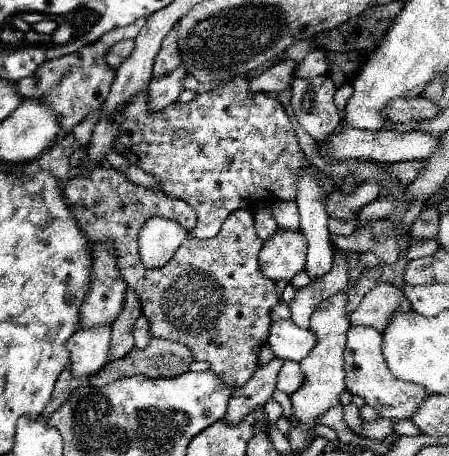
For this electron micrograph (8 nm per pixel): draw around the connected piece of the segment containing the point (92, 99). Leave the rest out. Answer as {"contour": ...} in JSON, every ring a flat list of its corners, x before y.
{"contour":[[142,17,136,23,130,23,126,27,116,27,114,31,110,31,102,39,98,39,98,43,94,43,90,47,82,47,82,51,42,63,30,77,18,81,16,87,18,87,20,95,46,99,46,103,50,103,54,107,54,111,58,111,58,117,62,119,62,129,70,133,76,123,80,123,90,111,98,109,98,105,106,99,106,95,110,91,110,83,114,81,114,69,104,61,106,47,112,47,114,43,124,41,124,39,136,39,136,35,144,27,144,23,146,23,146,17]]}

